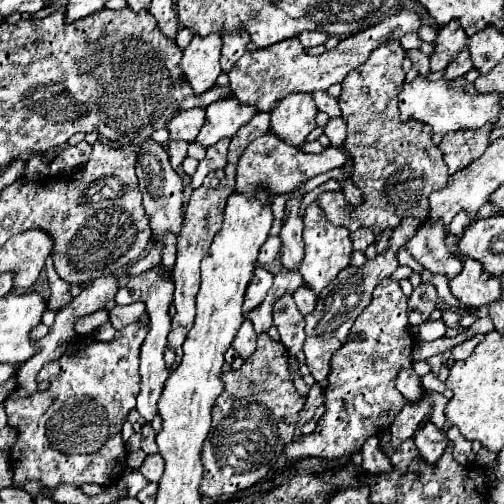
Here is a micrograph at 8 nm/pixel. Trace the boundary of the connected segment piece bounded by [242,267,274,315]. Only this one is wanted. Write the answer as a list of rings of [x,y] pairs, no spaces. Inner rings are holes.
[[[262,267],[254,269],[254,277],[252,277],[252,281],[250,281],[248,289],[246,289],[246,295],[244,295],[244,305],[242,305],[244,315],[248,311],[256,309],[264,301],[268,289],[272,287],[272,279],[274,279],[274,275],[268,273],[266,269],[262,269]]]

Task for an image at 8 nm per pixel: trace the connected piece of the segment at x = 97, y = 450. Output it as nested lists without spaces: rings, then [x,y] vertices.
[[[132,323],[122,331],[116,331],[114,341],[100,343],[92,337],[78,339],[70,345],[70,349],[56,361],[46,363],[38,373],[38,383],[46,381],[46,391],[36,391],[28,395],[24,389],[14,391],[6,401],[4,409],[8,413],[8,425],[16,427],[18,441],[10,449],[12,469],[14,469],[14,483],[20,487],[24,481],[40,481],[46,485],[44,495],[48,495],[56,485],[70,483],[96,483],[100,487],[108,487],[116,483],[126,469],[126,445],[122,441],[122,425],[128,419],[128,413],[136,407],[136,393],[140,389],[140,375],[138,375],[138,359],[140,347],[148,333],[148,323]]]

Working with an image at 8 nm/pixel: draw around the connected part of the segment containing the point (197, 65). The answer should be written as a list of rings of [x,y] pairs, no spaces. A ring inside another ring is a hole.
[[[212,33],[208,37],[194,35],[190,45],[184,49],[180,67],[198,95],[208,91],[216,83],[216,77],[222,73],[220,51],[222,51],[220,33]]]

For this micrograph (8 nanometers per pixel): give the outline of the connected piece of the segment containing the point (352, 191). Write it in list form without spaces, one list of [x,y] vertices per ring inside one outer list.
[[[344,181],[344,183],[342,183],[342,191],[344,191],[346,201],[348,201],[352,207],[358,207],[358,205],[364,203],[364,193],[362,193],[352,181]]]

